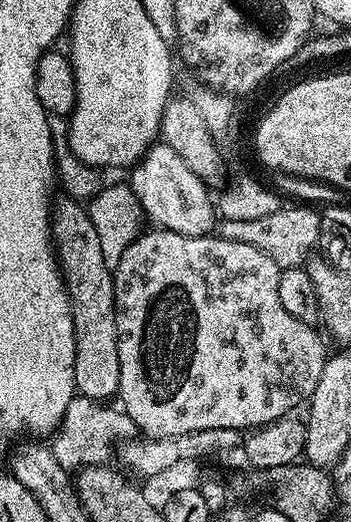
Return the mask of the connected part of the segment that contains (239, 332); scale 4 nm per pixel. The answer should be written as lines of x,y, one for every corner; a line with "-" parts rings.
152,228
152,231
141,233
139,238
135,238
129,247
122,253
121,259
114,269
114,292
116,293
116,323
118,324
118,364
120,365
120,389
118,391
119,405
130,416
130,420
134,420
137,431
141,435
149,438
173,438
174,436
186,436
190,432
202,432
206,428
230,428
231,430
239,430
241,432
251,432
261,426
269,426
274,420
291,415
295,406
303,407
309,401
314,392
314,388
318,384
318,376
322,376
322,368
326,361
326,353
324,354
324,342
320,339
321,331
316,326
307,326
302,324
302,320
294,320
294,316
290,316
290,312
286,312
286,308
282,308
282,300
278,297
278,280
280,279
280,271
282,267
274,260
270,260
270,256
266,256
266,252
262,252
258,248
250,248
250,244
238,244
238,240
226,240
219,236
209,236
203,234
197,238
190,236
182,236
173,230
165,230
163,228

